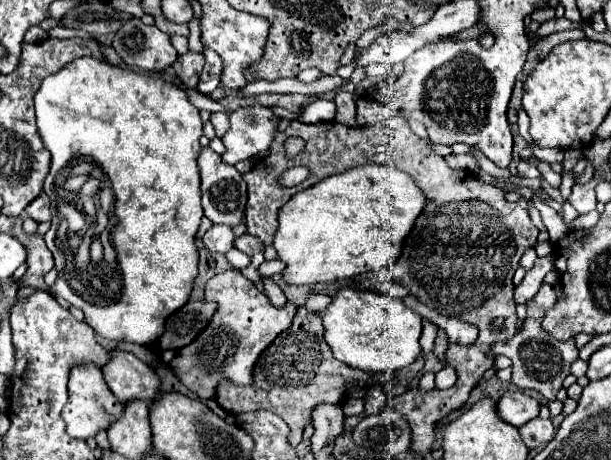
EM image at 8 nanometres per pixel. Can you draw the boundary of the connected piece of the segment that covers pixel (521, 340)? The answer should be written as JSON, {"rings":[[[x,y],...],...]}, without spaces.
{"rings":[[[547,283],[541,285],[539,293],[527,303],[527,317],[525,317],[525,323],[523,323],[523,329],[519,331],[519,335],[515,335],[513,339],[509,339],[501,345],[497,343],[493,347],[493,351],[499,351],[513,361],[513,377],[511,377],[513,385],[517,385],[519,389],[535,389],[549,401],[555,401],[555,395],[561,389],[563,379],[569,375],[571,363],[577,359],[575,335],[567,341],[559,341],[541,327],[543,317],[547,315],[549,309],[553,309],[555,303],[557,303],[557,295],[555,295],[553,287]]]}

